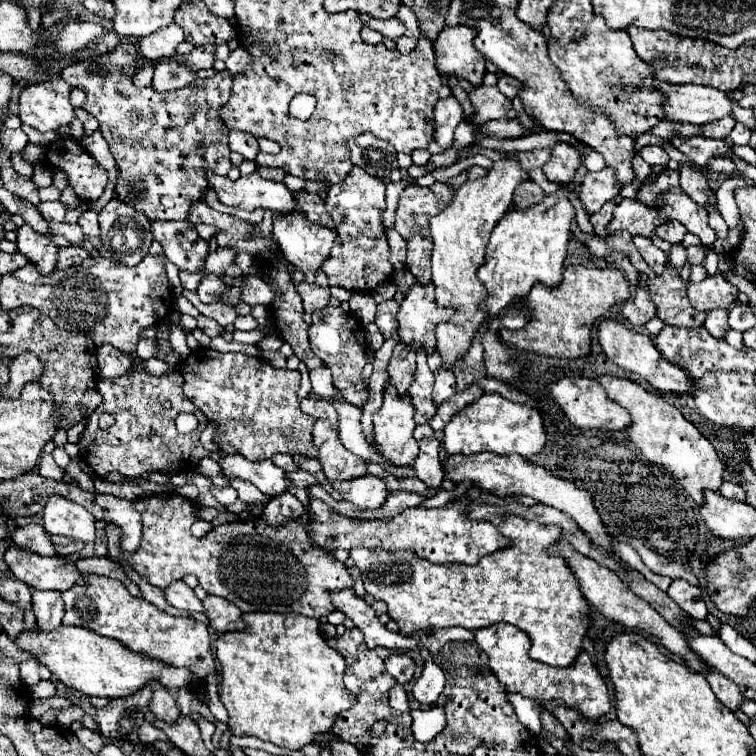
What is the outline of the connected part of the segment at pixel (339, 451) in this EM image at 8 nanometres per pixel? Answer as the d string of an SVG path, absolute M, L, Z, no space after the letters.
M316 420L314 444L318 446L318 460L328 480L352 480L366 474L366 462L342 446L338 432L328 420Z

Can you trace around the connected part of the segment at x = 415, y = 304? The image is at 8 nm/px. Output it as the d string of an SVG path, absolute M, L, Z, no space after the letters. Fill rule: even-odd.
M416 280L400 304L400 340L410 344L414 350L424 348L428 354L432 354L436 350L436 324L446 322L452 314L452 308L438 308L432 292L432 282L418 284Z

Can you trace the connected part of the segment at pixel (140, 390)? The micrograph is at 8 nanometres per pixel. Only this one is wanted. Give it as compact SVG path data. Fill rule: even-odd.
M132 366L132 378L116 378L106 384L106 378L100 378L96 388L102 396L102 404L90 416L86 430L78 442L80 460L88 464L96 476L106 478L110 472L120 472L124 476L142 476L146 472L176 474L186 472L198 466L198 460L208 456L200 444L200 430L194 430L192 436L180 434L176 430L176 416L182 412L192 412L200 420L204 416L184 394L182 394L182 374L176 370L164 378L154 378L142 372L140 366ZM172 400L172 408L166 410L164 402ZM108 412L114 416L114 424L106 430L98 426L98 414Z

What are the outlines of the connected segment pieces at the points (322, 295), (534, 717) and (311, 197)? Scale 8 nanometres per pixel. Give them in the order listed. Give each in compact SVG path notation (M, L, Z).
M294 270L294 272L292 272L292 280L294 280L294 284L296 284L298 294L302 296L306 318L310 318L310 314L312 314L314 310L320 310L320 308L328 306L330 286L328 286L328 282L324 280L324 276L320 276L320 272L316 274L316 282L314 282L314 284L308 284L308 282L304 280L304 274L302 274L300 270Z
M506 692L508 696L508 702L512 704L512 708L516 710L518 714L518 720L532 732L532 734L538 734L540 732L540 704L534 702L534 700L528 700L520 694L514 694L514 692Z
M296 190L294 200L304 210L308 220L312 220L312 222L316 222L320 226L326 226L326 228L334 228L334 222L328 216L328 212L324 210L324 202L322 202L322 198L318 194L310 194L306 190Z

